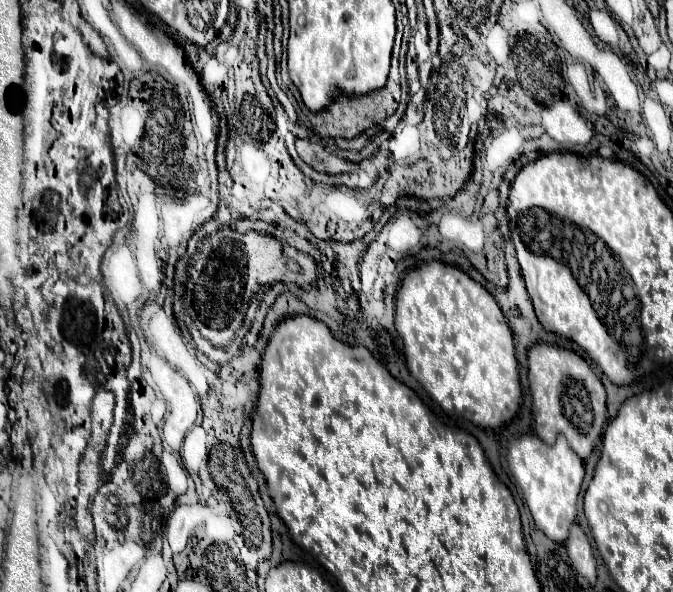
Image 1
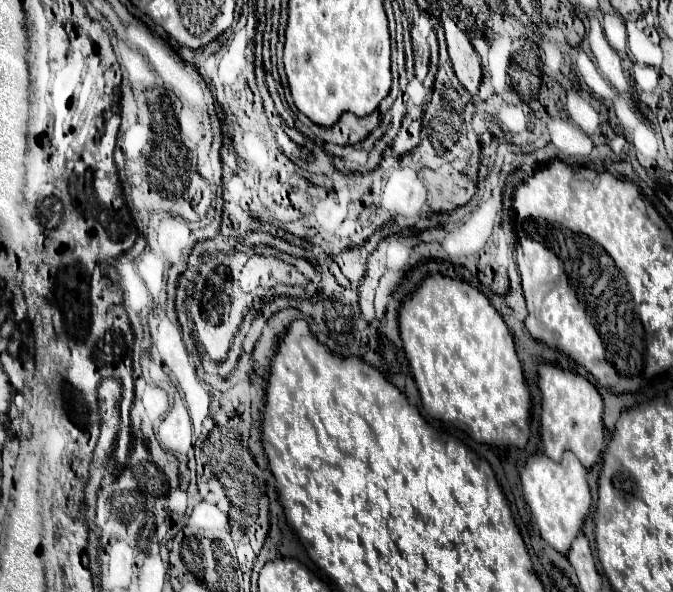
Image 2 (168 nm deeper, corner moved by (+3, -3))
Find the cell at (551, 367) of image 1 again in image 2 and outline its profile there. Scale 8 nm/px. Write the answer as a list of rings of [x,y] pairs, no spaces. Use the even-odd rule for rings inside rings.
[[[539,364],[537,386],[541,390],[541,446],[549,458],[561,460],[565,450],[571,450],[585,468],[591,468],[605,448],[605,426],[603,426],[603,400],[597,388],[583,376],[571,370],[563,370],[557,364]]]

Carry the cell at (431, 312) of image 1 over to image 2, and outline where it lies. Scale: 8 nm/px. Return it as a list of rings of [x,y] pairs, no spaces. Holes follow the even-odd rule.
[[[443,274],[427,276],[401,306],[399,332],[429,416],[465,424],[475,442],[525,448],[531,398],[521,362],[509,328],[477,288]]]

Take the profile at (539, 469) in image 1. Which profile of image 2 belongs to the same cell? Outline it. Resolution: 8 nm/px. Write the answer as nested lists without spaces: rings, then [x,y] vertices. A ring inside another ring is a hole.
[[[569,450],[563,454],[561,462],[553,462],[545,454],[533,454],[519,468],[519,480],[525,504],[531,510],[541,538],[547,544],[551,544],[557,552],[567,554],[573,538],[581,532],[583,518],[587,516],[591,506],[587,470],[581,466],[575,454],[569,454]]]

